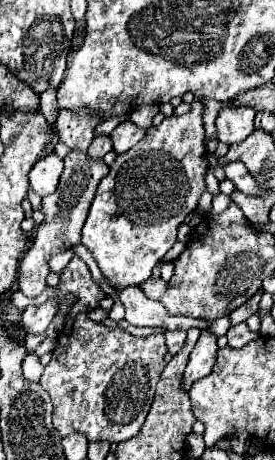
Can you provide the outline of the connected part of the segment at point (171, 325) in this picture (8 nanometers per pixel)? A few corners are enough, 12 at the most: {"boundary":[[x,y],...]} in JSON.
{"boundary":[[138,286],[118,298],[134,326],[200,330],[206,320],[170,316],[160,302],[148,300]]}

